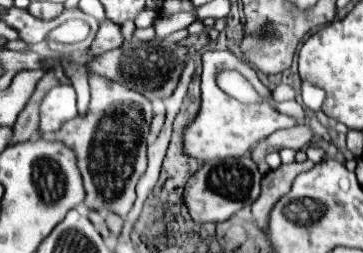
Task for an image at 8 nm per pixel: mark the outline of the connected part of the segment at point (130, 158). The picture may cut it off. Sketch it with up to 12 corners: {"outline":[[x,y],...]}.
{"outline":[[91,76],[71,148],[85,206],[127,216],[147,168],[151,102]]}

